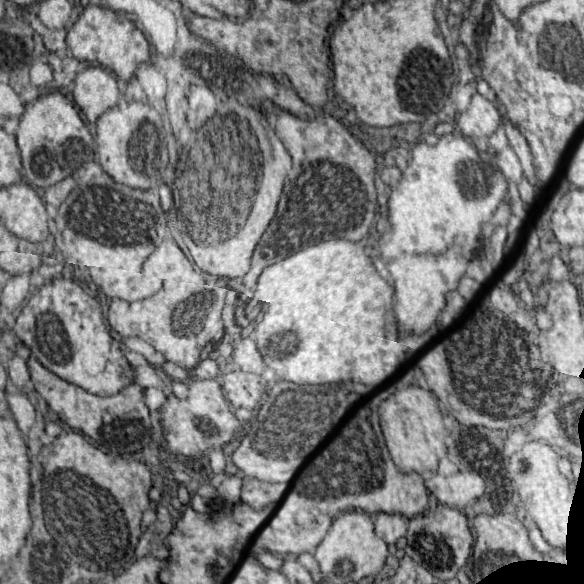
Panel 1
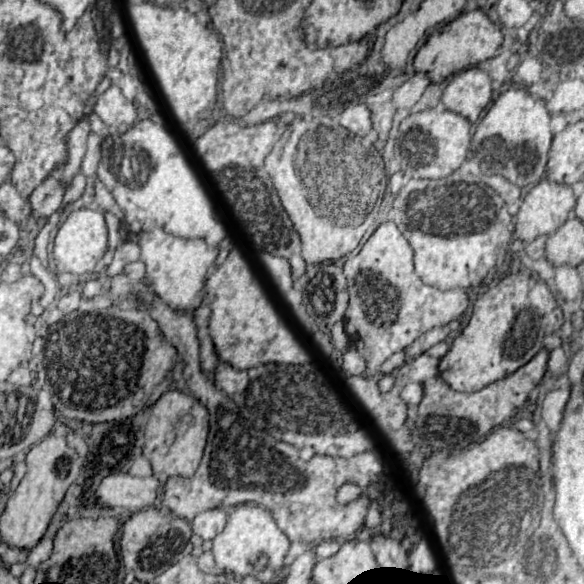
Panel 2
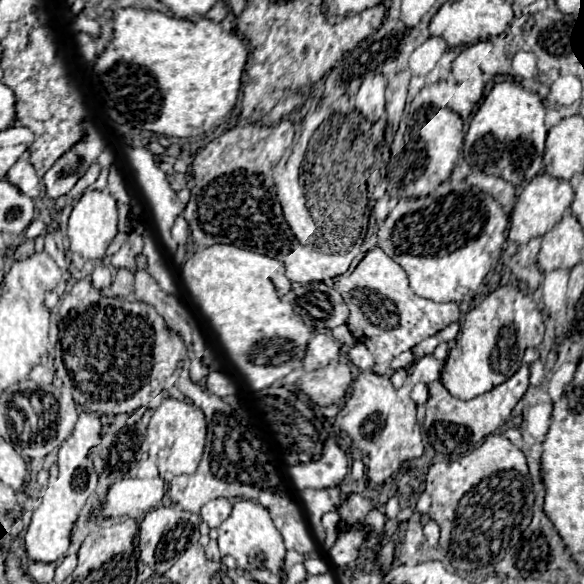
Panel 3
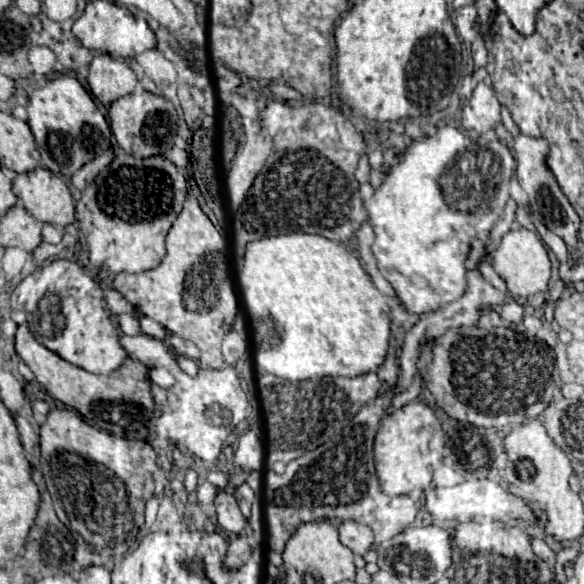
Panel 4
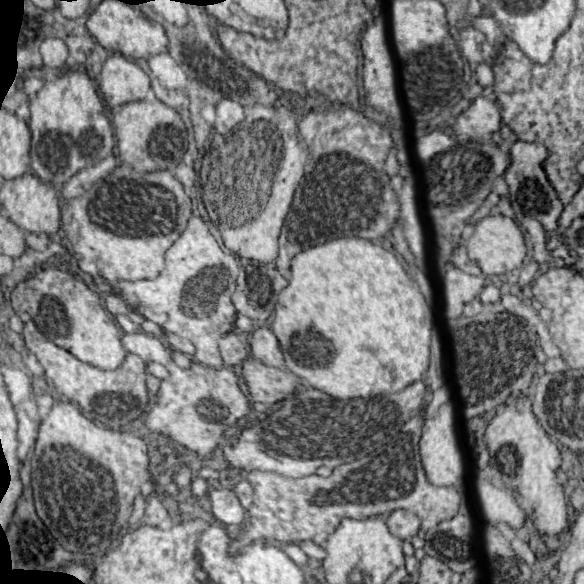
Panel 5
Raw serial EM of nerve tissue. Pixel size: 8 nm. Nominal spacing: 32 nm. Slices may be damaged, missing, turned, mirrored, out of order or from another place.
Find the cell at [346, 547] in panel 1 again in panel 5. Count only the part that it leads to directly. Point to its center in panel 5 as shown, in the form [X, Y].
[361, 557]

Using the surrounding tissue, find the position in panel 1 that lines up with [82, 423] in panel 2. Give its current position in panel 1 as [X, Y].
[507, 426]

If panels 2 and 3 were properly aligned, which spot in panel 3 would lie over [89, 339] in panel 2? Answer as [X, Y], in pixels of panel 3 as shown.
[100, 332]

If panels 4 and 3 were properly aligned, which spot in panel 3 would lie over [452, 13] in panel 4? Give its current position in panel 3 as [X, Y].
[103, 40]

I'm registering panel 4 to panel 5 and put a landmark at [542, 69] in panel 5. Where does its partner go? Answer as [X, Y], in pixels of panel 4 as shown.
[529, 44]

